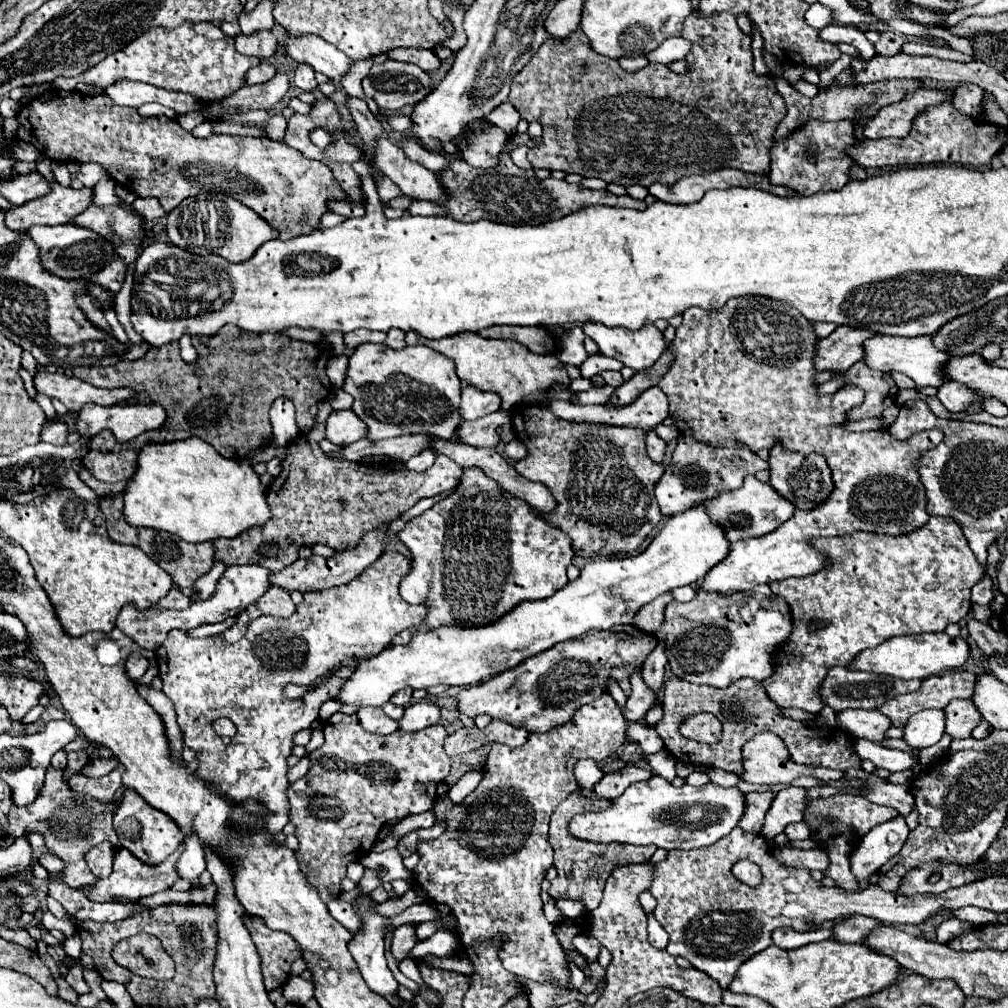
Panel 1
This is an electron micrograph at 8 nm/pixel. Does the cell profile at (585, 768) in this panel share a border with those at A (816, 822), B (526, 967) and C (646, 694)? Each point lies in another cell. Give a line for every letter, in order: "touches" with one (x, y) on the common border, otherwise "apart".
A: apart
B: touches (575, 766)
C: apart

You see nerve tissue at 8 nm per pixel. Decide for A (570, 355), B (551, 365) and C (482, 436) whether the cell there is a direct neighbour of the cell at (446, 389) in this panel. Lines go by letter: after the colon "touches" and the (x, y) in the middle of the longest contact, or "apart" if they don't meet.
A: apart
B: touches (443, 355)
C: touches (457, 428)

